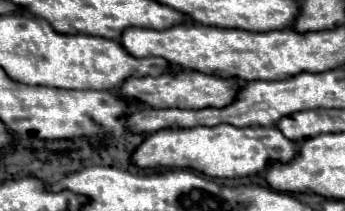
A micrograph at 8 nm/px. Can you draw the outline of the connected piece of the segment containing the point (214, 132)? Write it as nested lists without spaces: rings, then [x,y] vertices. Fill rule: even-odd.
[[[192,127],[192,129],[162,129],[148,135],[132,153],[132,163],[142,169],[192,169],[208,177],[248,177],[266,169],[268,159],[290,161],[296,153],[296,143],[288,141],[276,127]]]

